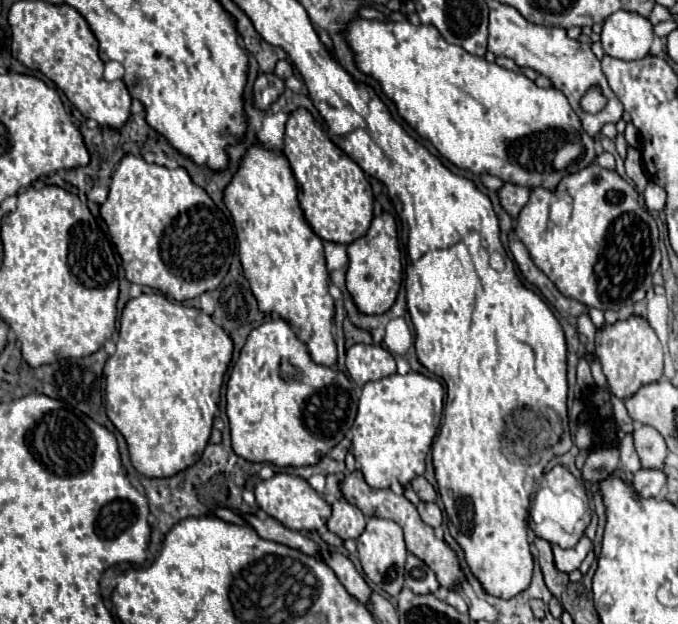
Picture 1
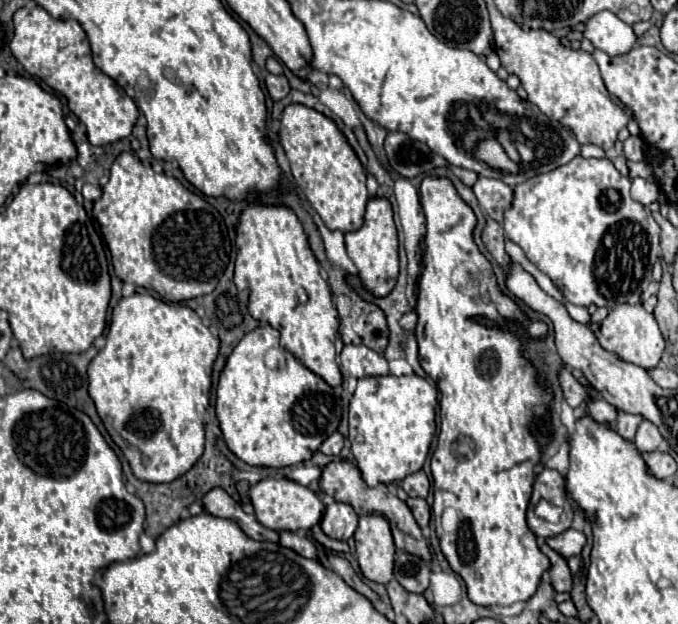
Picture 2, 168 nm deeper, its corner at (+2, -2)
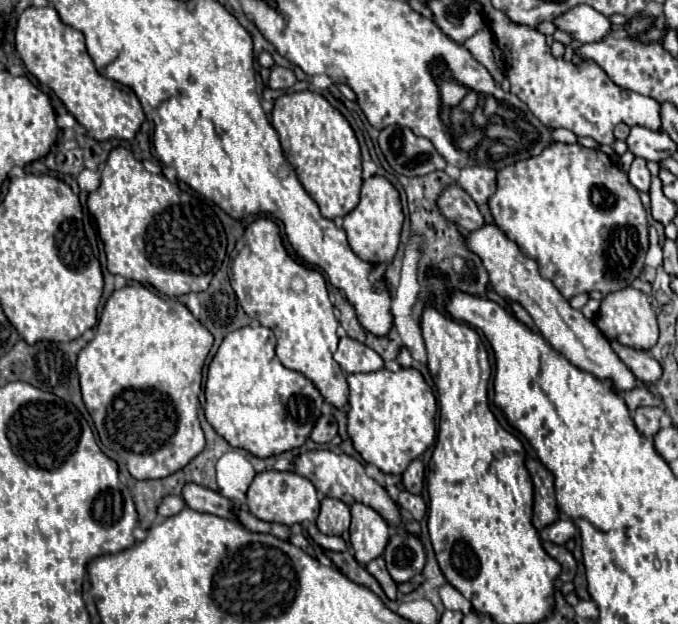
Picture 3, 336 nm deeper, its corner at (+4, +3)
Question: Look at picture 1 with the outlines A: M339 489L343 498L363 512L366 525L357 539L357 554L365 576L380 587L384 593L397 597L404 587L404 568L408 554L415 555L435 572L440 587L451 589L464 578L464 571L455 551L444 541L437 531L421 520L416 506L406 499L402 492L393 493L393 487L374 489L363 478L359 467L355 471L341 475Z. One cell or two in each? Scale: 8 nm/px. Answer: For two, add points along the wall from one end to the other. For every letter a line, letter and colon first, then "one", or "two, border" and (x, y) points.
A: two, border (366, 520), (371, 516), (380, 516), (393, 520), (402, 531), (404, 545), (408, 553)

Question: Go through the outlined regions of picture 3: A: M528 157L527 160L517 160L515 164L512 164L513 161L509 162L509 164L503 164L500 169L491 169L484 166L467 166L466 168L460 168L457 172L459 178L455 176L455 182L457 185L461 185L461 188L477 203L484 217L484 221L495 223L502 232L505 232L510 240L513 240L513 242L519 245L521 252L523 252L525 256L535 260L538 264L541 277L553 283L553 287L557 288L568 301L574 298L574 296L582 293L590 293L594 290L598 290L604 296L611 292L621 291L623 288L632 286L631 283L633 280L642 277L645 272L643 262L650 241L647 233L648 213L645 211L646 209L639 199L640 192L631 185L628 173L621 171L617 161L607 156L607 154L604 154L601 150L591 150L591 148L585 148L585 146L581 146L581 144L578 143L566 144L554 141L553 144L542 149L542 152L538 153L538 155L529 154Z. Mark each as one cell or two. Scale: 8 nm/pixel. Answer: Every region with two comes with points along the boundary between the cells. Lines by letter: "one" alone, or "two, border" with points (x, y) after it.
A: two, border (496, 169), (496, 187), (487, 201), (488, 210), (494, 222)

